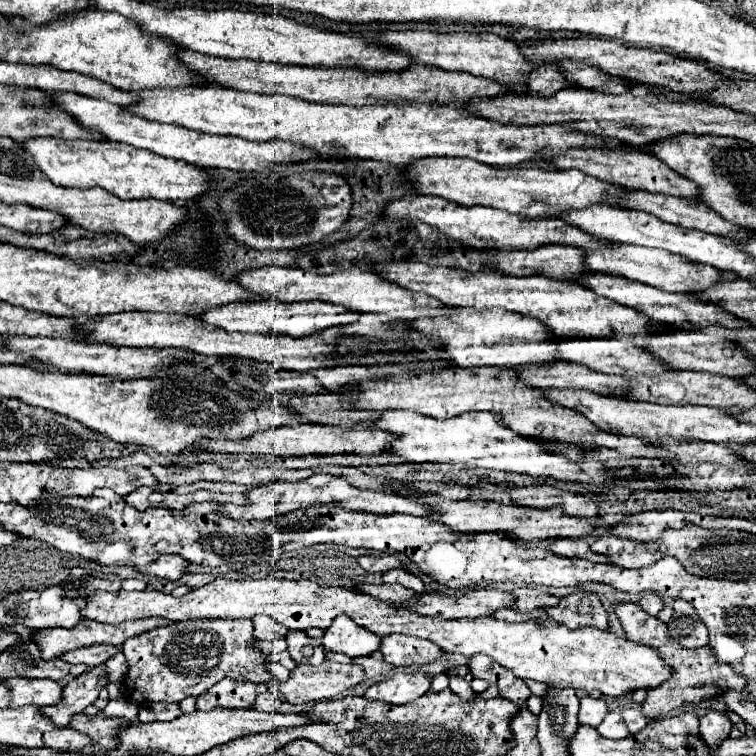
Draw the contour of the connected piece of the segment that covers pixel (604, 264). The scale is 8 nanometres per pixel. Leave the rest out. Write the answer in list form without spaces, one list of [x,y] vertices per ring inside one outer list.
[[[615,244],[615,250],[585,250],[587,252],[587,266],[593,272],[603,274],[615,274],[625,276],[629,280],[655,286],[665,292],[675,294],[697,294],[705,292],[711,286],[715,286],[721,280],[721,272],[709,264],[693,262],[685,256],[669,254],[667,250],[657,248],[643,248],[643,246],[627,246],[627,244]]]

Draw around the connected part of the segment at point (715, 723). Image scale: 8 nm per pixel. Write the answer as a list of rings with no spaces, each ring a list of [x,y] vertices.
[[[707,712],[705,716],[701,716],[701,736],[711,748],[717,748],[723,740],[727,740],[729,732],[731,720],[727,718],[727,714]]]

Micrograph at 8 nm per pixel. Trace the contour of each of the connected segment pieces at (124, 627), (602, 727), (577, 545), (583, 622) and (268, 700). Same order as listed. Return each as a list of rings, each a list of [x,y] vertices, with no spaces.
[[[143,618],[143,620],[127,620],[127,622],[121,622],[117,626],[113,624],[103,624],[103,622],[95,622],[95,620],[81,620],[75,628],[49,628],[49,630],[39,630],[39,632],[33,632],[31,636],[31,642],[35,642],[41,650],[41,656],[45,660],[51,660],[51,658],[57,658],[65,652],[71,652],[71,650],[77,650],[77,648],[83,648],[83,646],[93,646],[93,644],[113,644],[113,646],[121,646],[127,638],[133,638],[133,636],[139,636],[141,632],[147,632],[147,630],[153,630],[157,626],[169,626],[173,622],[167,622],[163,618]]]
[[[609,712],[605,716],[605,720],[597,726],[597,730],[605,738],[627,738],[627,736],[631,736],[631,732],[627,730],[619,712]]]
[[[575,538],[559,539],[549,549],[556,554],[568,558],[587,559],[595,563],[609,562],[609,557],[602,554],[593,554],[586,542]]]
[[[575,590],[573,594],[561,598],[557,606],[547,608],[545,612],[549,614],[551,620],[570,629],[584,626],[593,626],[599,630],[609,628],[607,610],[603,608],[599,596],[587,590]]]
[[[265,692],[265,694],[259,696],[259,700],[253,704],[253,708],[258,711],[269,713],[279,712],[283,702],[283,699],[280,696],[277,696],[277,694],[273,694],[273,692]]]

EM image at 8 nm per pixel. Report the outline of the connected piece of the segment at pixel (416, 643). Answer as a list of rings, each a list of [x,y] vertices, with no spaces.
[[[401,634],[381,638],[379,650],[383,652],[383,660],[395,666],[421,666],[443,658],[443,650],[439,650],[439,646],[435,646],[433,642],[427,642],[423,638],[403,638]]]

